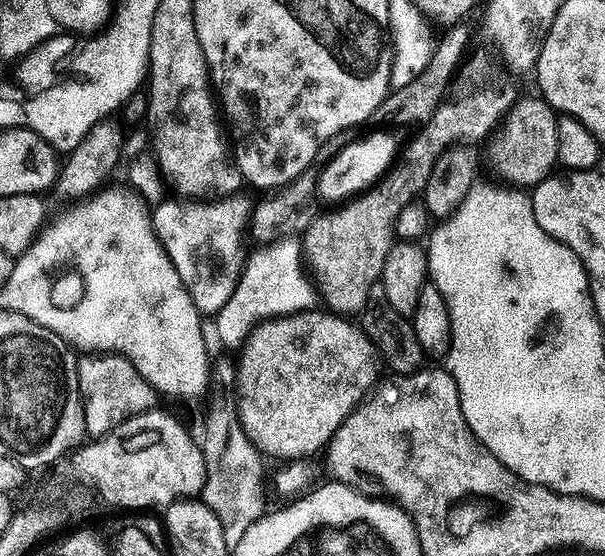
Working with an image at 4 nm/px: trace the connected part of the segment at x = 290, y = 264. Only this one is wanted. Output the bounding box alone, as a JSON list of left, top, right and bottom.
[215,238,319,350]

